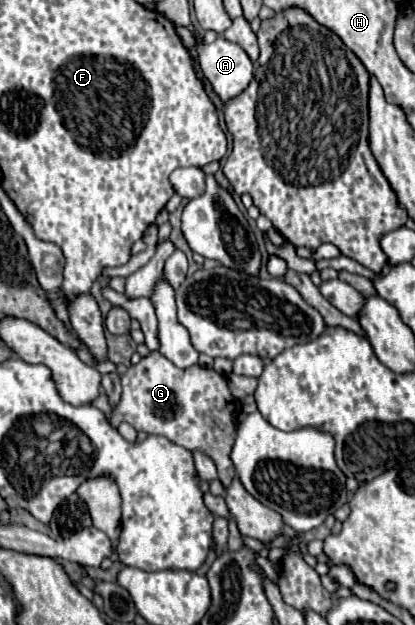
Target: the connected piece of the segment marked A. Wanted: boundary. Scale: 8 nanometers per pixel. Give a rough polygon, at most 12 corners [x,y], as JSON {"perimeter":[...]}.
{"perimeter":[[197,40],[199,64],[223,102],[239,96],[253,64],[239,44]]}

